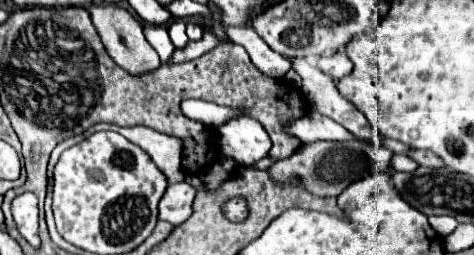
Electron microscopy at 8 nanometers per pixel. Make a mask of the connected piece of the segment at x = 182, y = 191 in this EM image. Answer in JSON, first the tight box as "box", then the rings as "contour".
{"box":[159,182,197,224],"contour":[[[189,182],[181,184],[169,184],[161,202],[159,202],[159,220],[167,220],[169,224],[183,224],[191,214],[193,214],[193,200],[195,200],[197,190]]]}

